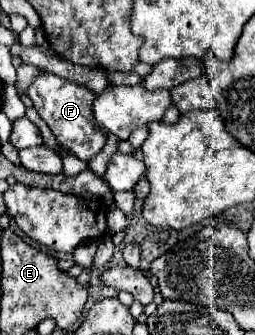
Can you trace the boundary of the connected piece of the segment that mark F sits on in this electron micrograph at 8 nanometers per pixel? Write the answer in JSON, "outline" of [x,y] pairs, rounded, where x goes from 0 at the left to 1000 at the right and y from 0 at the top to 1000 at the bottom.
{"outline":[[[153,215],[137,227],[137,239],[114,251],[106,281],[129,299],[129,316],[137,316],[145,340],[161,346],[161,358],[184,364],[184,376],[200,382],[200,394],[224,412],[231,430],[247,430],[302,472],[341,478],[341,484],[380,454],[396,454],[420,412],[365,376],[365,322],[357,316],[365,316],[365,299],[373,299],[373,275],[357,275],[349,263],[310,257],[278,239],[247,239],[216,221]]]}

